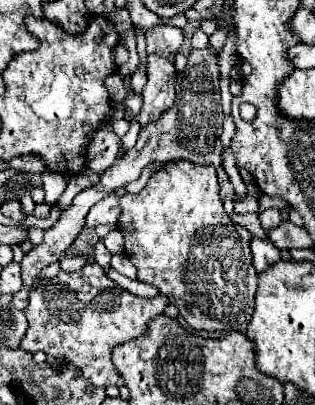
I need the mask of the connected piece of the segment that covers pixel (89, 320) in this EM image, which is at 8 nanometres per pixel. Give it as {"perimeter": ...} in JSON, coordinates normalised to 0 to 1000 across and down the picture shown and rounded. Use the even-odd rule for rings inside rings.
{"perimeter":[[[279,649],[273,664],[260,664],[254,674],[210,674],[190,669],[171,689],[127,689],[121,704],[95,719],[95,753],[76,763],[83,788],[89,788],[89,817],[70,837],[70,862],[108,872],[108,867],[140,867],[146,877],[171,881],[171,886],[203,886],[222,901],[235,901],[241,911],[260,916],[260,926],[298,946],[305,956],[343,956],[343,951],[368,951],[375,946],[375,916],[349,891],[349,867],[362,852],[413,842],[438,827],[451,827],[463,817],[463,802],[476,788],[489,788],[495,778],[521,773],[533,753],[533,738],[521,728],[495,728],[495,733],[438,733],[419,728],[413,719],[368,709],[368,699],[356,689],[337,684],[330,664],[311,649]]]}

